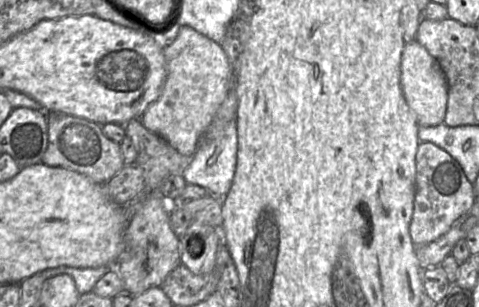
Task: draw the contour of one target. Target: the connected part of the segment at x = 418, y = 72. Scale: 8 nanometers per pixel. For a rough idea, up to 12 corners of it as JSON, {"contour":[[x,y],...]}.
{"contour":[[415,39],[401,87],[419,126],[444,123],[448,83]]}

